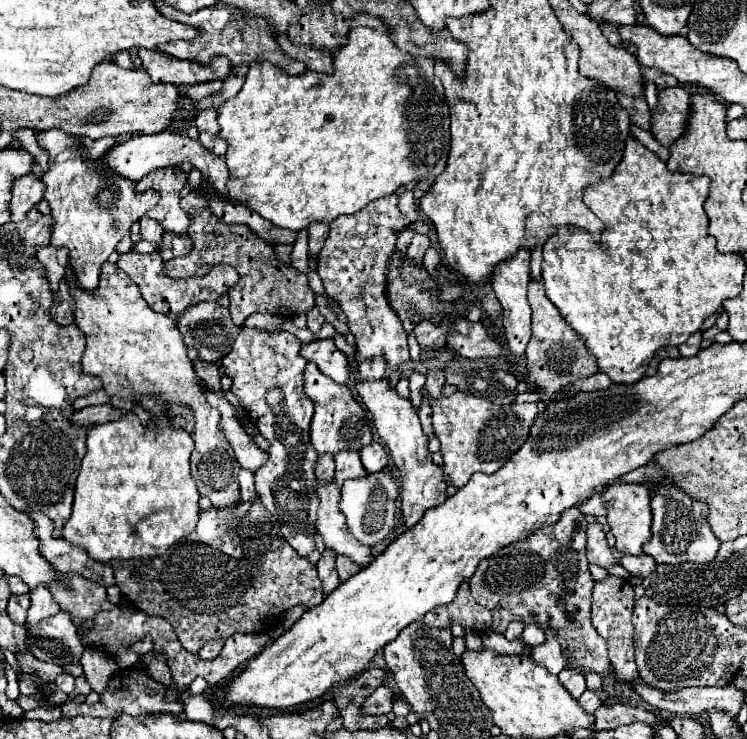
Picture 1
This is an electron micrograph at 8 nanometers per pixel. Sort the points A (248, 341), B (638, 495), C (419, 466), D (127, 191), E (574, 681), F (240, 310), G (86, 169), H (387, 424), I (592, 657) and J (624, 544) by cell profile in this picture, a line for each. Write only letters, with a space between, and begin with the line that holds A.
A
B J
C H
D G
E
F
I

